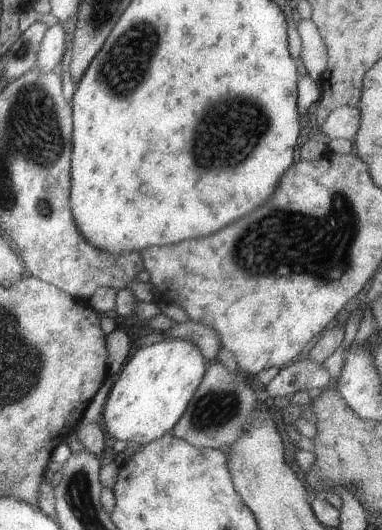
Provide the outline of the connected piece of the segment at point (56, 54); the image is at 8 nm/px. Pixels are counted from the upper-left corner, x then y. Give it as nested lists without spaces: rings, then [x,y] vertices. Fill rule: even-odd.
[[[63,23],[52,25],[41,40],[36,68],[45,73],[59,70],[66,46],[66,32]]]

